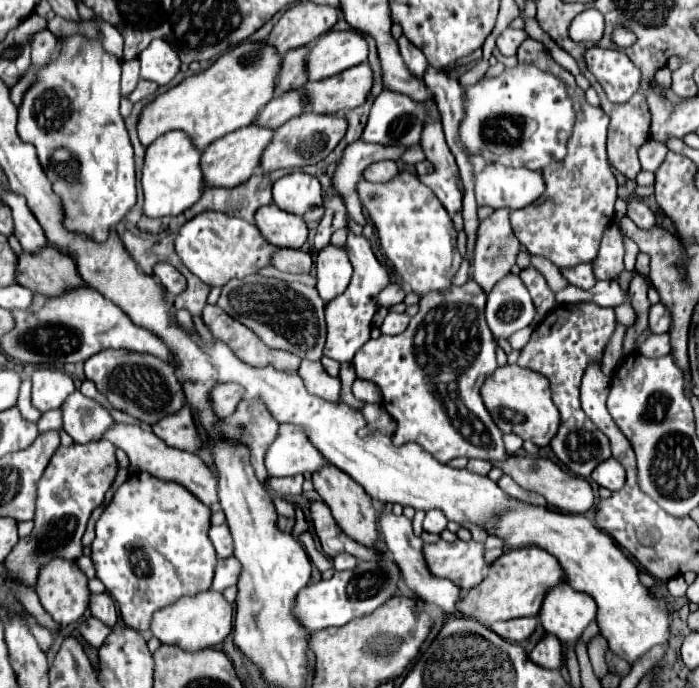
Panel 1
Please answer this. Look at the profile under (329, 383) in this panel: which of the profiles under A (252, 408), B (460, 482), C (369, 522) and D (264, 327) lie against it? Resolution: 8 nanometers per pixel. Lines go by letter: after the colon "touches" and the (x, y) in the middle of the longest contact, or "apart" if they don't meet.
A: apart
B: touches (313, 393)
C: apart
D: touches (310, 360)

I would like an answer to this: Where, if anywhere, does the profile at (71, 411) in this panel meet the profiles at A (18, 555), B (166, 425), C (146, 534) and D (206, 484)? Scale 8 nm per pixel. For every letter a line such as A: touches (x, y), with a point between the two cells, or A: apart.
A: touches (87, 442)
B: apart
C: apart
D: touches (107, 430)

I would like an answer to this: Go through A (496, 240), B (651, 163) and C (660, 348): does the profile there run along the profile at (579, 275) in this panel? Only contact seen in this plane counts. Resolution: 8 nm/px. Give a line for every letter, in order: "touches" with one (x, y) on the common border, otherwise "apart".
A: apart
B: apart
C: apart

